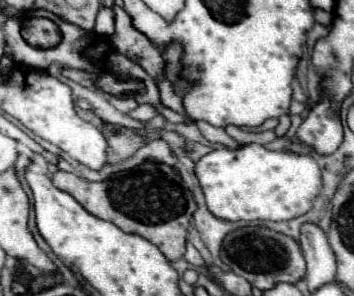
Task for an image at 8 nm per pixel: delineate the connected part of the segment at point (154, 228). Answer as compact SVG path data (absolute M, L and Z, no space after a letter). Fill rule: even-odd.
M143 161L131 171L115 173L109 179L97 183L87 181L75 173L55 171L53 185L73 195L95 217L115 223L125 233L137 233L149 239L169 261L177 261L183 257L187 227L191 223L193 213L197 211L197 203L193 199L191 189L183 185L179 173L171 165Z

